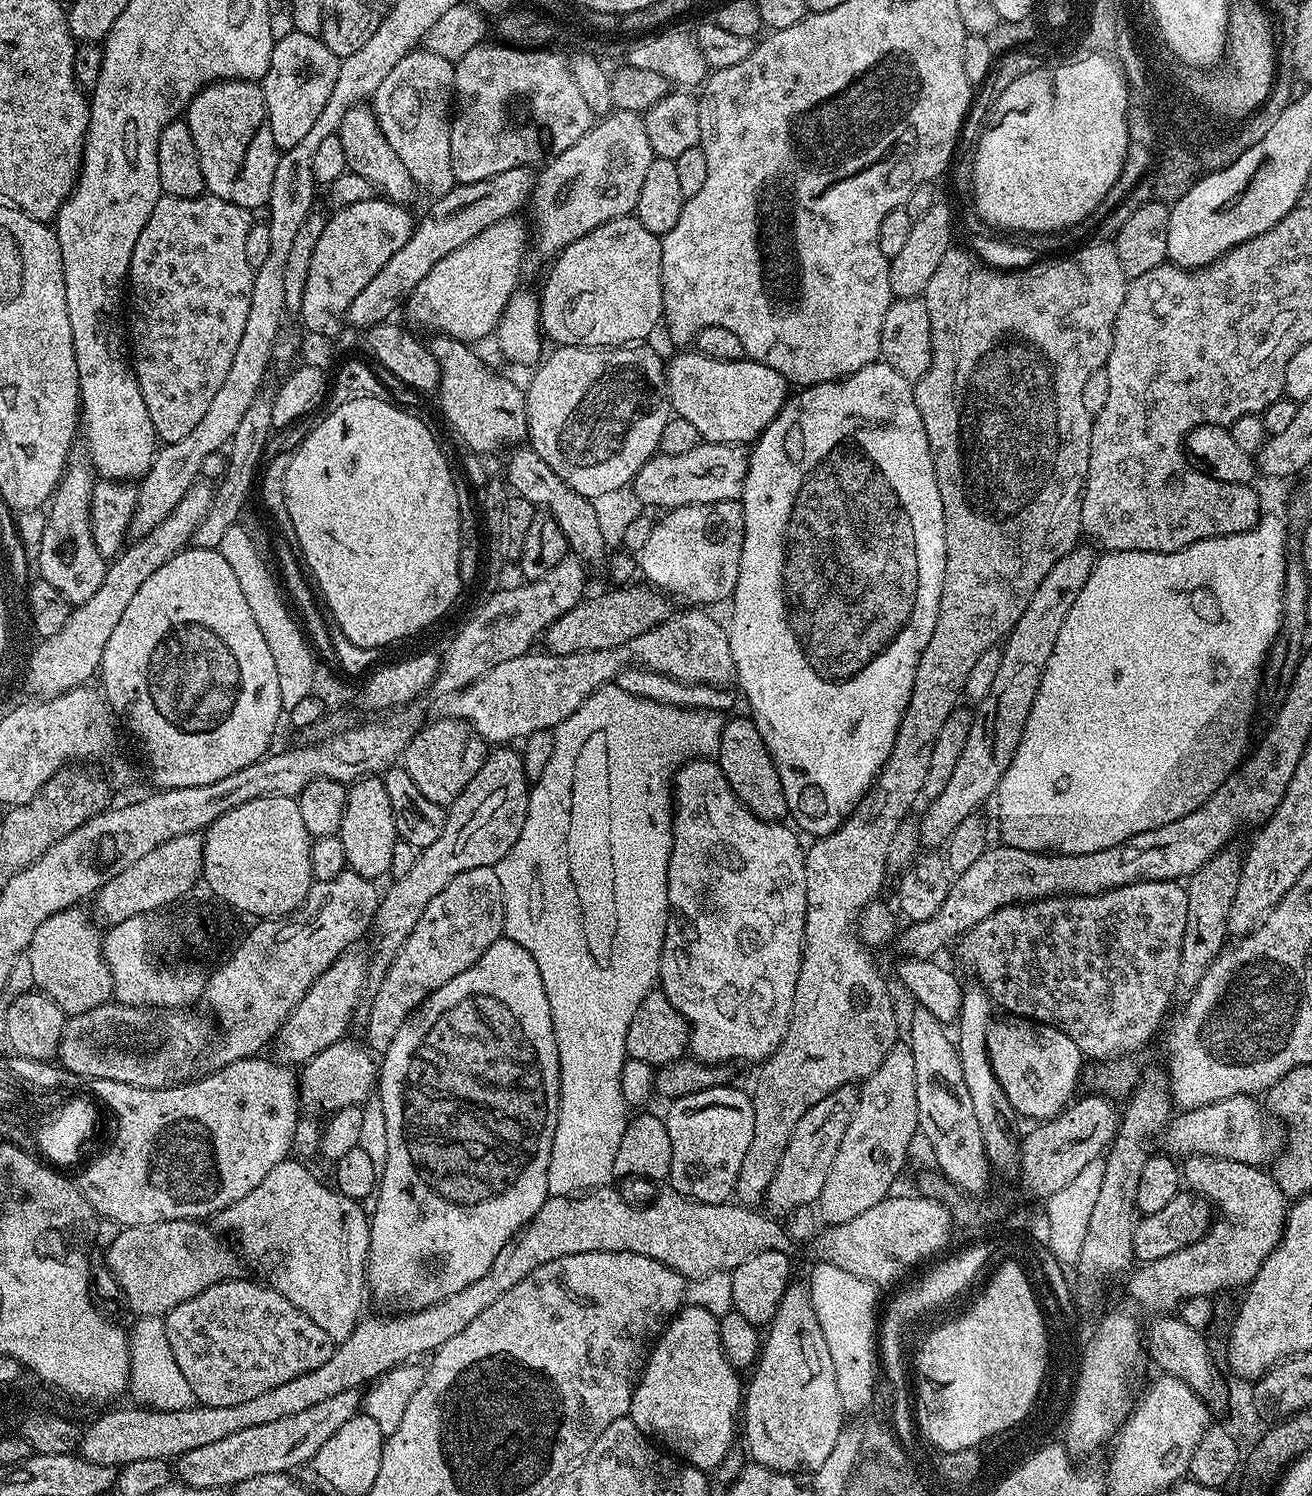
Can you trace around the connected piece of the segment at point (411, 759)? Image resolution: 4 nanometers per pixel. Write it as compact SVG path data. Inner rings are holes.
M447 718L430 725L425 732L413 731L412 740L404 747L402 767L410 778L414 778L414 786L430 798L430 802L447 806L466 790L466 782L482 770L482 762L486 755L486 742L463 720Z

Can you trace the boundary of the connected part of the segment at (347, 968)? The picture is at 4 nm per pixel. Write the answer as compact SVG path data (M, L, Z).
M349 950L339 956L331 966L321 974L314 982L314 986L310 986L310 990L306 990L306 998L302 998L302 1002L298 1002L298 1006L290 1014L288 1021L280 1027L280 1033L276 1035L274 1041L275 1059L279 1063L289 1066L303 1066L307 1064L310 1058L314 1058L322 1050L326 1050L326 1046L330 1046L334 1042L345 1039L348 1023L352 1020L352 1011L356 1008L356 1003L360 1000L360 991L364 988L364 976L366 980L366 956L360 950Z

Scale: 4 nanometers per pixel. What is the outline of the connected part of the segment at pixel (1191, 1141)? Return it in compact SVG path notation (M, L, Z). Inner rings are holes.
M1235 1096L1222 1098L1222 1102L1214 1102L1206 1106L1198 1106L1173 1115L1166 1125L1168 1133L1164 1136L1164 1144L1169 1153L1199 1154L1201 1156L1217 1156L1223 1160L1233 1160L1243 1164L1268 1166L1281 1155L1285 1147L1285 1139L1278 1138L1264 1121L1266 1112L1256 1105L1251 1096Z

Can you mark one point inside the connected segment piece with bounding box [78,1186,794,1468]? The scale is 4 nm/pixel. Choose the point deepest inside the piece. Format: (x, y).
(694, 1238)

